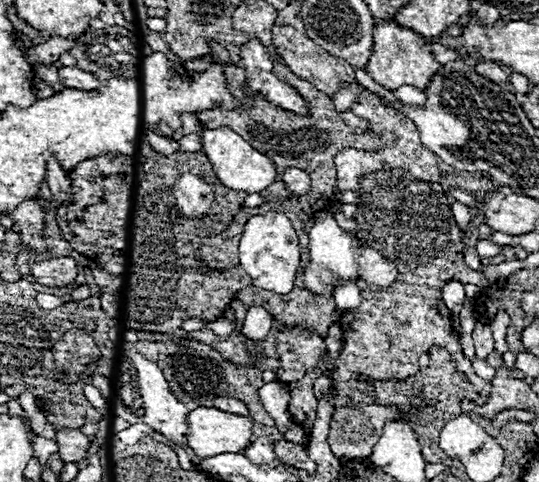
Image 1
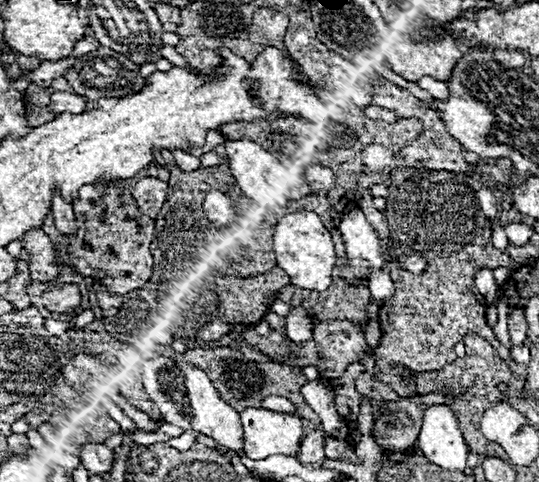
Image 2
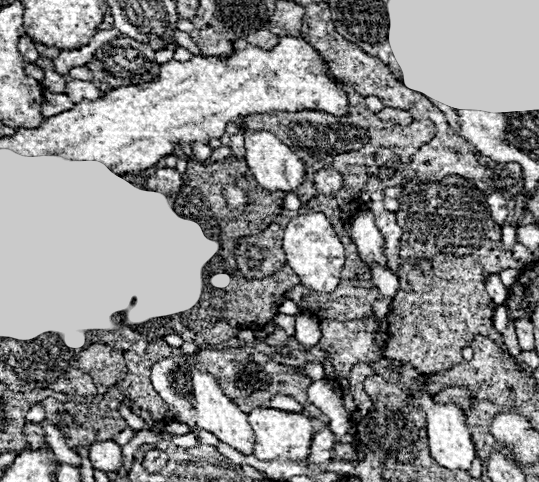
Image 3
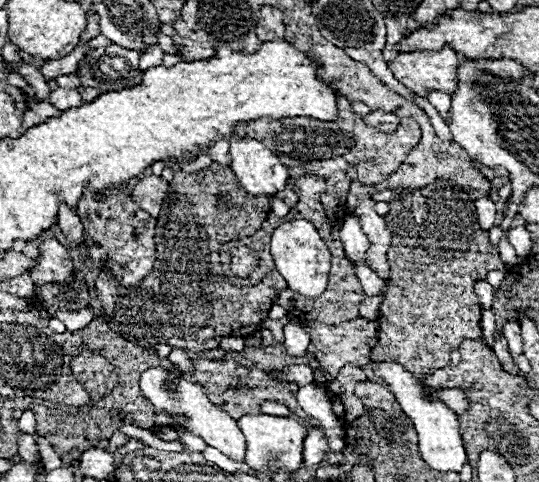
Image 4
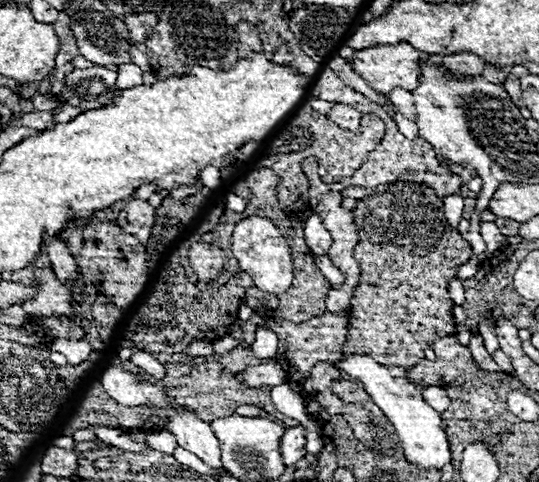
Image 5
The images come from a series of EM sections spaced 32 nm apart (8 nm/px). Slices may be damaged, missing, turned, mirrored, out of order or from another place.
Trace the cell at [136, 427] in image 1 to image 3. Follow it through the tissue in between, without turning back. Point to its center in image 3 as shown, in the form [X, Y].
[188, 441]

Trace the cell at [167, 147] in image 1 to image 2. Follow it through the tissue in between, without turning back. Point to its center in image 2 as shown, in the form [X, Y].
[185, 161]

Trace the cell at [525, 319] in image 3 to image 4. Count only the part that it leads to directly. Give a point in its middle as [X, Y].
[512, 330]

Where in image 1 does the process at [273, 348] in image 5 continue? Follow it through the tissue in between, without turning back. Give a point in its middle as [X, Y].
[258, 324]

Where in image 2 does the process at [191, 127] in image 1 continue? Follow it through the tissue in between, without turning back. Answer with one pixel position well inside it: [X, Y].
[215, 139]

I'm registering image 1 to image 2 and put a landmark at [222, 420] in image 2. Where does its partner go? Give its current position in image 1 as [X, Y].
[172, 416]

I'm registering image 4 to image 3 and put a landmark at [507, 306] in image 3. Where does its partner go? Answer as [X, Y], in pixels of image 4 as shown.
[495, 308]

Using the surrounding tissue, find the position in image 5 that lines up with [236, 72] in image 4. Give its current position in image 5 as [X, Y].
[218, 91]

